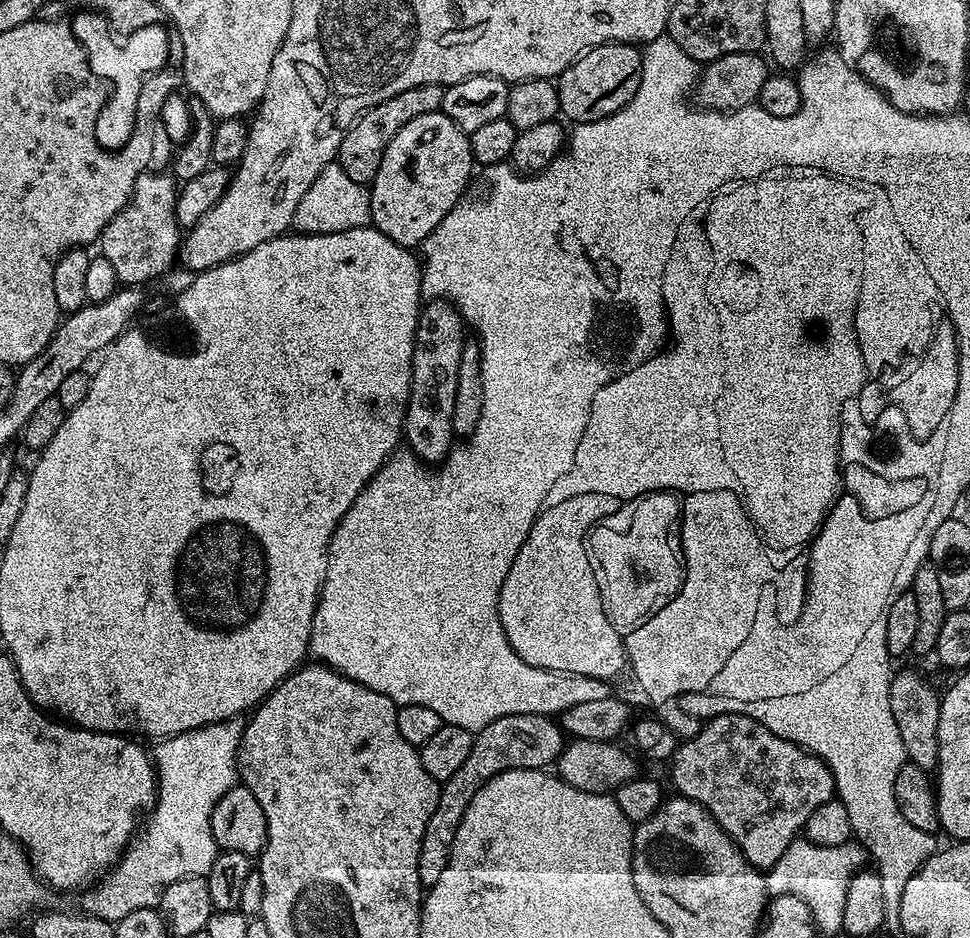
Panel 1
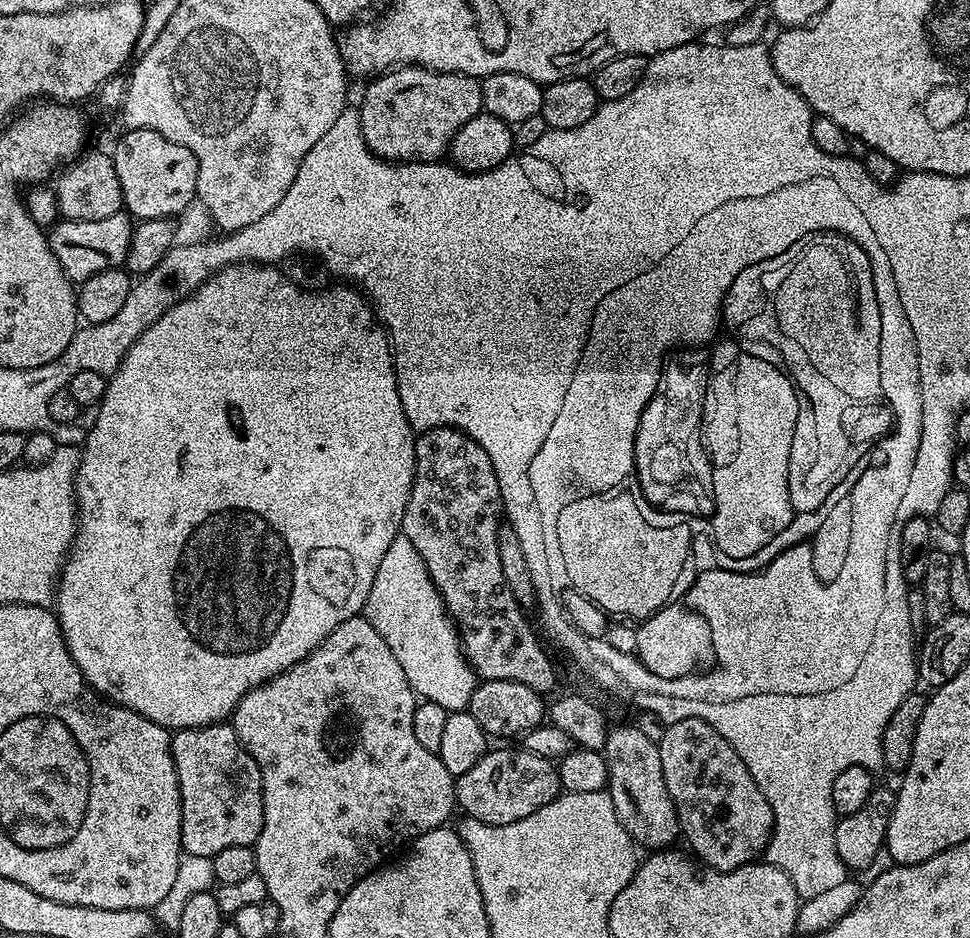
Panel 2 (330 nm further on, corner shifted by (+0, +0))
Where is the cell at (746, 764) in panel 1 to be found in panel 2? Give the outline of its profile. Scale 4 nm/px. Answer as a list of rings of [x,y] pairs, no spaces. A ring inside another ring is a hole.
[[[693,716],[667,725],[663,731],[658,736],[662,778],[666,778],[666,790],[670,790],[683,839],[688,839],[687,847],[707,867],[716,868],[719,872],[729,872],[759,861],[765,855],[768,840],[772,837],[772,807],[770,802],[766,802],[766,794],[758,790],[758,782],[754,782],[752,772],[746,770],[746,762],[734,754],[734,746],[730,746],[730,742],[726,742],[714,726]]]

